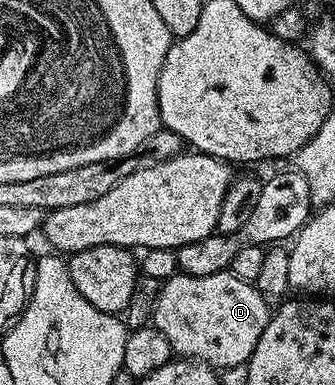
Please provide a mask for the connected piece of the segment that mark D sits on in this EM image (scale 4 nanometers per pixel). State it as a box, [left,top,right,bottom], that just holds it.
[151,270,270,369]

